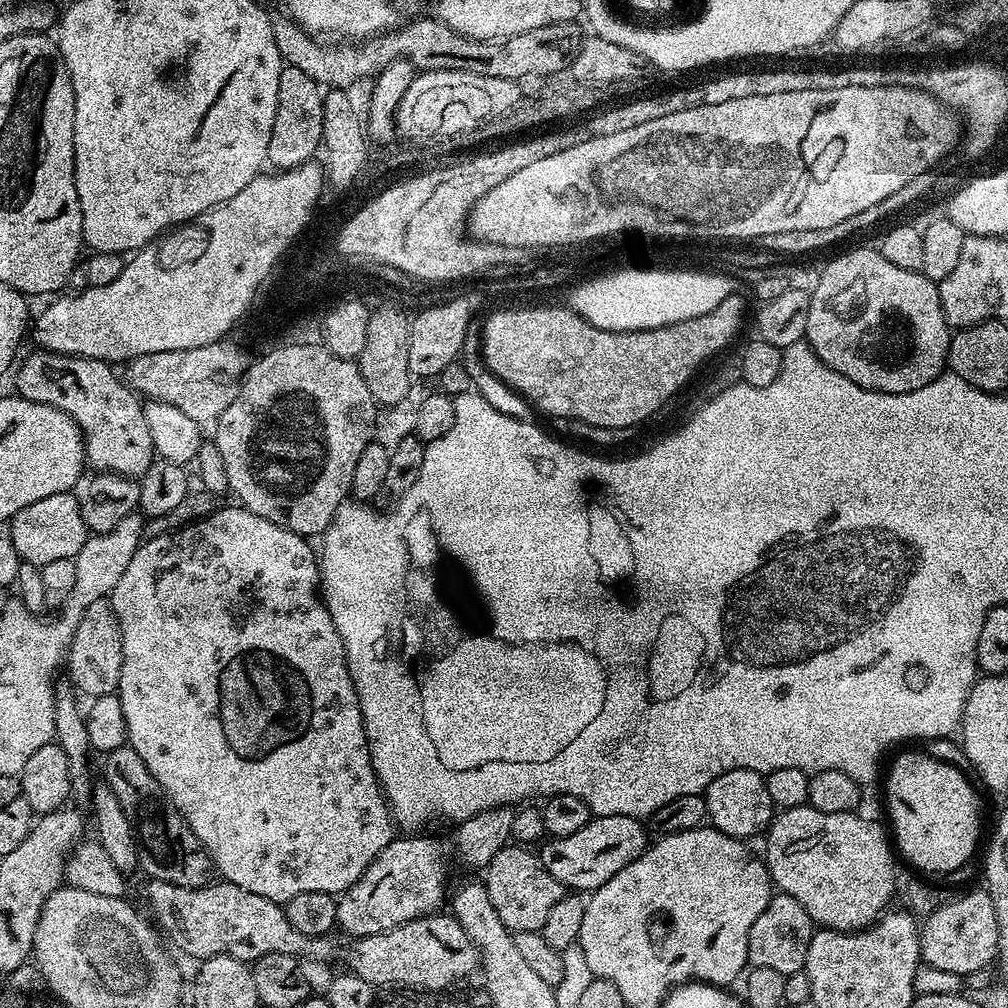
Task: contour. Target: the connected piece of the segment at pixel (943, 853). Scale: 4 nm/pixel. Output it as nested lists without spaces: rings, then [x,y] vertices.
[[[924,750],[902,753],[889,768],[887,765],[886,776],[887,772],[886,816],[888,820],[892,819],[891,831],[899,855],[904,855],[920,872],[958,871],[975,854],[976,843],[980,840],[980,796],[976,793],[977,785],[972,785],[964,777],[965,773],[955,765],[929,756]]]

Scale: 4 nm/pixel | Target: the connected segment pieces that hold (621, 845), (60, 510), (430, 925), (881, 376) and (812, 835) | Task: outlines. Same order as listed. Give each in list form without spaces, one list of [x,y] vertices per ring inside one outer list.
[[[597,816],[574,834],[549,839],[543,845],[545,848],[539,849],[540,861],[544,869],[565,889],[591,894],[610,882],[618,870],[626,870],[630,862],[634,862],[646,851],[650,843],[650,832],[645,825],[644,829],[640,824],[643,823],[635,816]]]
[[[72,492],[50,494],[50,498],[42,498],[42,502],[33,502],[18,510],[10,521],[10,531],[14,550],[20,555],[21,561],[37,566],[58,562],[58,558],[75,558],[90,535],[82,518],[80,496]]]
[[[440,915],[419,916],[389,932],[353,939],[348,948],[347,971],[366,978],[377,990],[423,990],[440,994],[451,989],[448,987],[455,980],[481,967],[480,952],[455,916]]]
[[[875,247],[856,248],[834,257],[821,270],[810,295],[806,343],[826,366],[838,370],[850,382],[871,392],[906,394],[934,382],[945,371],[950,339],[948,319],[942,310],[937,281],[926,278],[923,272],[894,266]]]
[[[811,806],[783,809],[773,819],[772,826],[766,833],[766,863],[773,885],[783,895],[798,898],[806,914],[810,914],[813,925],[833,928],[839,932],[859,932],[871,928],[884,915],[891,905],[888,903],[897,895],[897,857],[894,855],[889,833],[886,828],[884,833],[883,826],[885,828],[883,823],[862,818],[856,812],[822,814],[822,810],[814,810]]]

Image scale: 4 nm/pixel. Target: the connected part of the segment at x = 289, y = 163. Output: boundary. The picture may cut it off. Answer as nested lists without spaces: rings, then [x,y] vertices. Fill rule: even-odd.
[[[289,68],[282,70],[278,78],[278,114],[274,114],[274,130],[270,134],[267,163],[276,170],[297,168],[299,164],[307,164],[317,155],[324,138],[324,92],[310,74],[302,74],[302,70]]]

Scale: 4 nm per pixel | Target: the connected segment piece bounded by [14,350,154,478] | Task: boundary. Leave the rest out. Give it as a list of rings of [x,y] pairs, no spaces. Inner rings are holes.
[[[35,350],[24,361],[19,361],[16,372],[15,395],[30,402],[42,402],[54,406],[76,423],[84,437],[84,458],[89,465],[96,467],[97,473],[113,472],[119,476],[140,478],[154,461],[154,449],[150,430],[146,427],[146,414],[141,397],[133,392],[123,379],[116,377],[111,363],[106,360],[91,360],[85,356],[63,356],[57,352]]]

